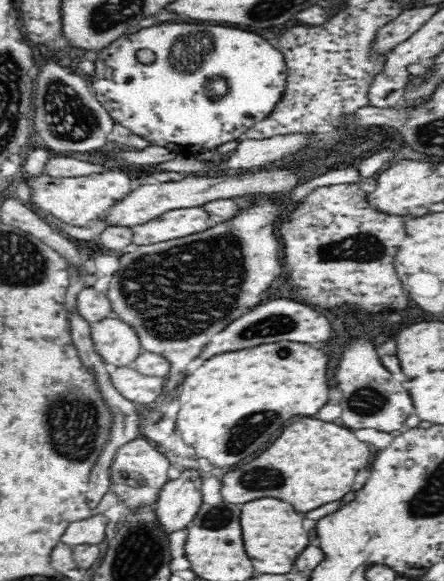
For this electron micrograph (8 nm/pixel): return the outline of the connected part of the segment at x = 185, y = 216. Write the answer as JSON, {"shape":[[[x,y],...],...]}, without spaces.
{"shape":[[[201,206],[171,210],[145,224],[133,226],[132,239],[137,246],[172,241],[209,228],[207,218]]]}

